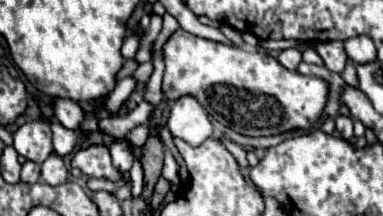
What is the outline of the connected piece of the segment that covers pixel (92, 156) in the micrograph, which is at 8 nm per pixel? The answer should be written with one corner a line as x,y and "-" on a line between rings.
90,146
86,150
78,150
72,156
72,166
80,168
82,174
92,178
110,178
110,180
120,178
120,172
112,166
110,152
104,146

